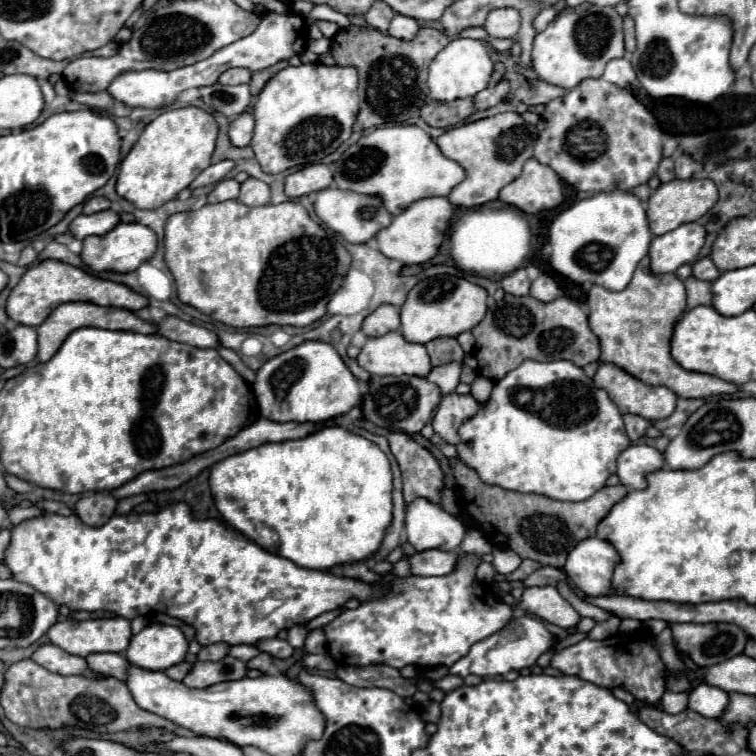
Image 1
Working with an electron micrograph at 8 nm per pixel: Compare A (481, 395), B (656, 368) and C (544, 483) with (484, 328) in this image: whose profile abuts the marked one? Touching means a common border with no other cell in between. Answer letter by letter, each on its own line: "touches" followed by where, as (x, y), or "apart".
A: touches (486, 377)
B: touches (594, 333)
C: touches (541, 361)

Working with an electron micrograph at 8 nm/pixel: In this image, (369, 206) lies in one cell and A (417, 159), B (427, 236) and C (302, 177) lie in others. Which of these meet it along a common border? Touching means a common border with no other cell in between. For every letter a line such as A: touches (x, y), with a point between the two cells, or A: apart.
A: touches (367, 194)
B: touches (383, 228)
C: touches (322, 189)

